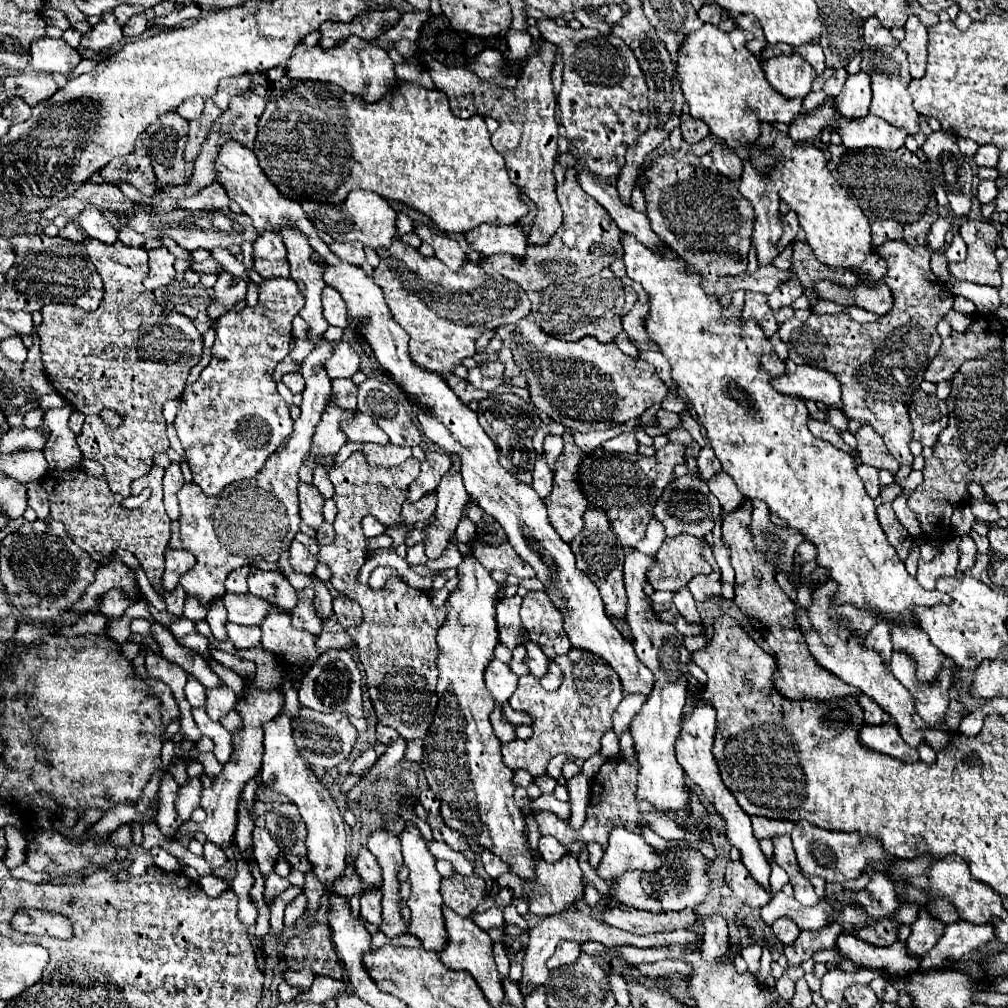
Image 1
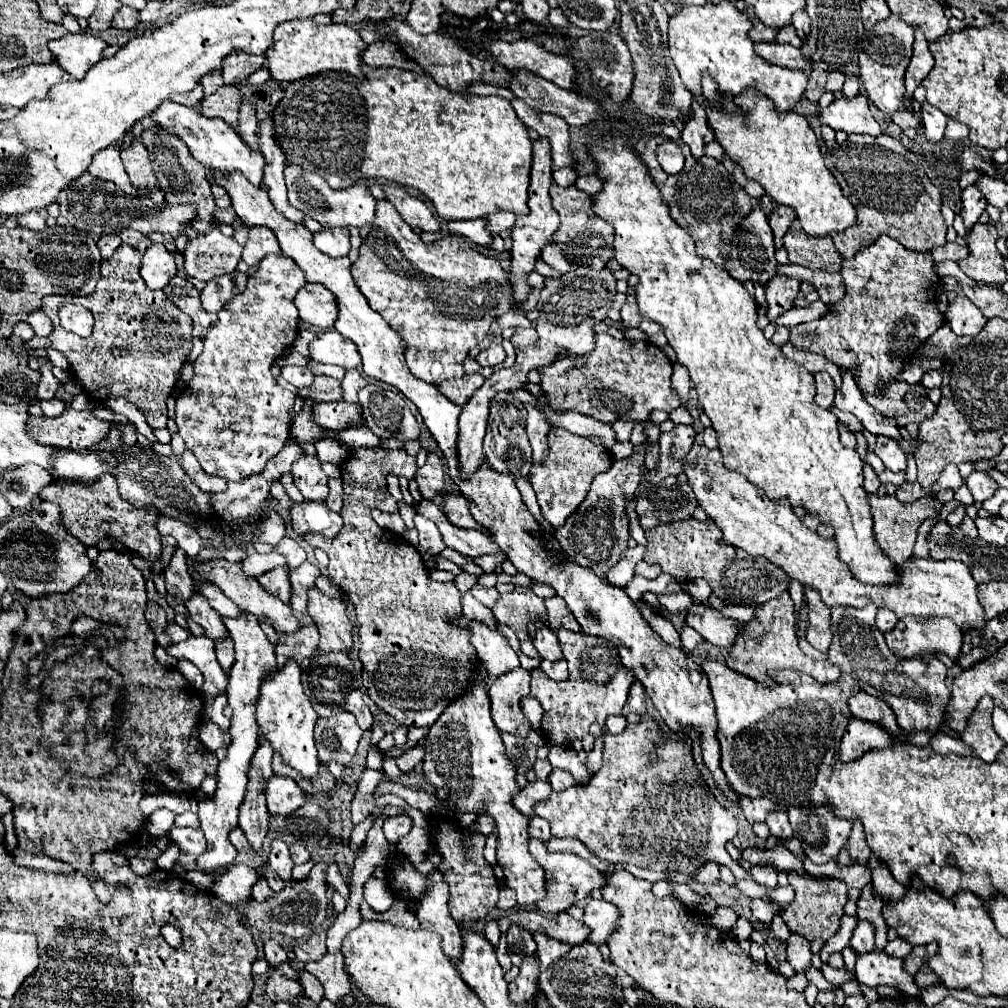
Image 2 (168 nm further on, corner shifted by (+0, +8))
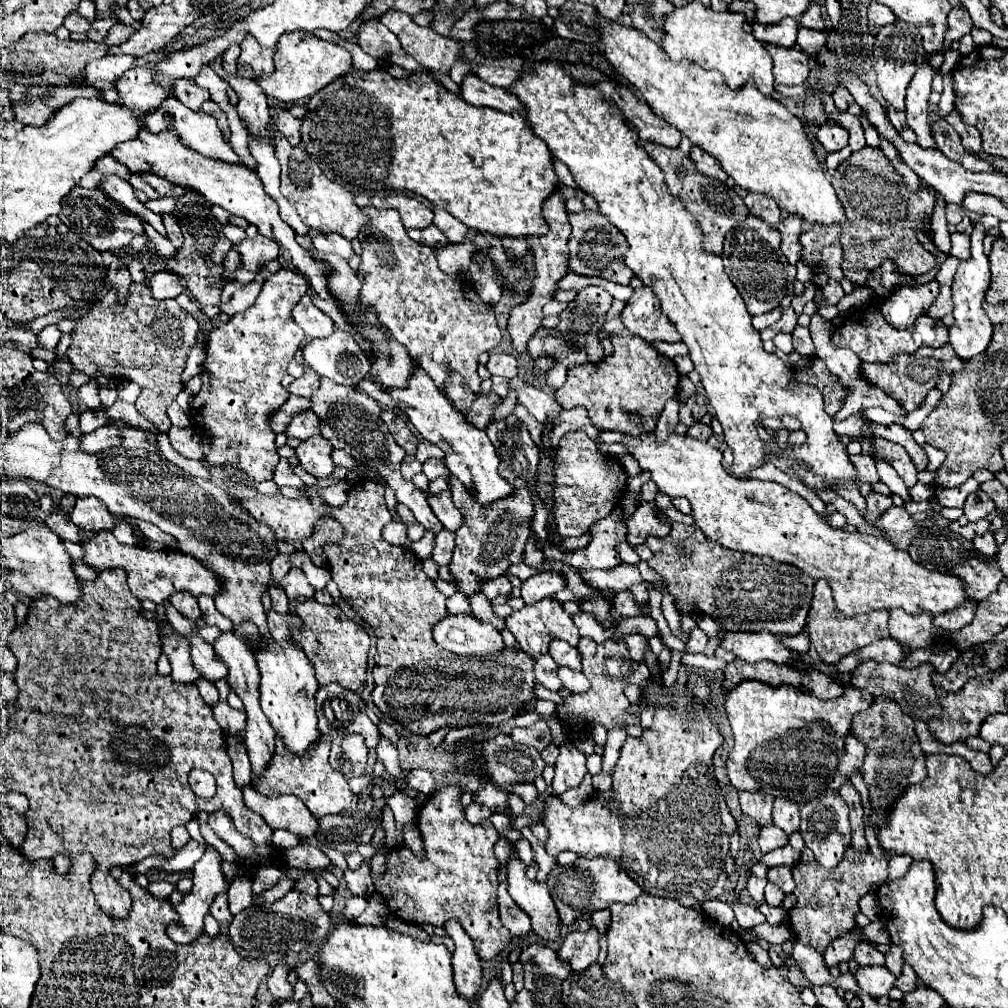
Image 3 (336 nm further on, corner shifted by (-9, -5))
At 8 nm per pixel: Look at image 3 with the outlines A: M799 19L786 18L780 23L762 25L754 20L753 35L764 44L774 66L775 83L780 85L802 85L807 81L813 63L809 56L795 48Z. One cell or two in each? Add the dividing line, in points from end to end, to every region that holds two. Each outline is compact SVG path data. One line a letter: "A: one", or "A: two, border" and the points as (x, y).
A: two, border (764, 44), (779, 46), (794, 46)

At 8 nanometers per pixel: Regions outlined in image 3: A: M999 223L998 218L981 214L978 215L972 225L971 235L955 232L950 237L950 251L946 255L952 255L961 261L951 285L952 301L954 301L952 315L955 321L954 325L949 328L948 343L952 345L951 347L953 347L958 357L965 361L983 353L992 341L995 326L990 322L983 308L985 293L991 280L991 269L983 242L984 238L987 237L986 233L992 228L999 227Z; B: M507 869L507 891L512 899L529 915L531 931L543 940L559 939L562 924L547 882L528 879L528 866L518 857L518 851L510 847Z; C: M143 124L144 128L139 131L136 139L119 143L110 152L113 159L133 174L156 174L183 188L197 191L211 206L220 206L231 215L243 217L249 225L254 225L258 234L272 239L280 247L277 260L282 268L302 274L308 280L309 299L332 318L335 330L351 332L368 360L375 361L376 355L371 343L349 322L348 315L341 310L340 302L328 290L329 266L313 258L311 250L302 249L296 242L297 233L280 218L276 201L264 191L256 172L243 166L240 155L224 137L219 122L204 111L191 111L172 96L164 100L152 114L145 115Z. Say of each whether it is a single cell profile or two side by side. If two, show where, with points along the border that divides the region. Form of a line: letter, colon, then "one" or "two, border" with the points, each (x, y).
A: two, border (969, 235), (971, 255), (961, 260)
B: one
C: two, border (144, 128), (146, 127), (153, 132), (171, 130), (189, 149), (218, 160), (241, 164)

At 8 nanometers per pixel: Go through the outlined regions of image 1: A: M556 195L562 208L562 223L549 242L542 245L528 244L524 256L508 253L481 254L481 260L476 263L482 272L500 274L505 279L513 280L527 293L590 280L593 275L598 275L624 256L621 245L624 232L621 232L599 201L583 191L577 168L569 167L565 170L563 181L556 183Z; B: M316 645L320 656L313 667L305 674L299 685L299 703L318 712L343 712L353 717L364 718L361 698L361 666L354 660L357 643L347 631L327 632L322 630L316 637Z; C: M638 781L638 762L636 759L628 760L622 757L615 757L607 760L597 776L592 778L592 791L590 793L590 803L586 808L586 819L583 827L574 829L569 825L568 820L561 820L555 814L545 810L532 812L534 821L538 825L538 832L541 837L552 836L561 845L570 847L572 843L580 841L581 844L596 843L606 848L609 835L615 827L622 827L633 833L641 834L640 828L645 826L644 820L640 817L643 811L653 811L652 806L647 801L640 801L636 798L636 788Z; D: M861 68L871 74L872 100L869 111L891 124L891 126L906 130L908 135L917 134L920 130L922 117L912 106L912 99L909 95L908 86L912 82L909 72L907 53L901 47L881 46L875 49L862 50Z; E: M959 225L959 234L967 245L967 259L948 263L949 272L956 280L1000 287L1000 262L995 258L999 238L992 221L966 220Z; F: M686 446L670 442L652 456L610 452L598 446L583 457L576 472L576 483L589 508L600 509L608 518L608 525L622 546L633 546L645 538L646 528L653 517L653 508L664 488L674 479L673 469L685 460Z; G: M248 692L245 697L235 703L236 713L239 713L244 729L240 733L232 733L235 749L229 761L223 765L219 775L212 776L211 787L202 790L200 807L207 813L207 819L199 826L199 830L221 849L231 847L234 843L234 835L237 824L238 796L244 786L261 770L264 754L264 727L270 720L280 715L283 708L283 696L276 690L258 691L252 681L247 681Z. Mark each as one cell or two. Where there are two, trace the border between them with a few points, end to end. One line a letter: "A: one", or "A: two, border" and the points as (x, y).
A: one
B: two, border (320, 653), (328, 648), (340, 647), (349, 648), (353, 653)
C: one
D: one
E: one
F: one
G: one

